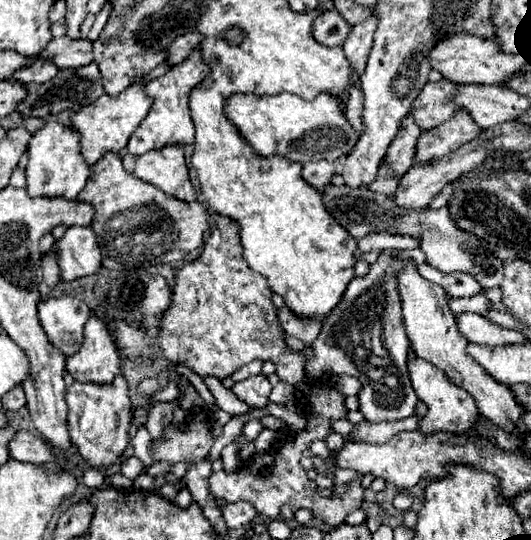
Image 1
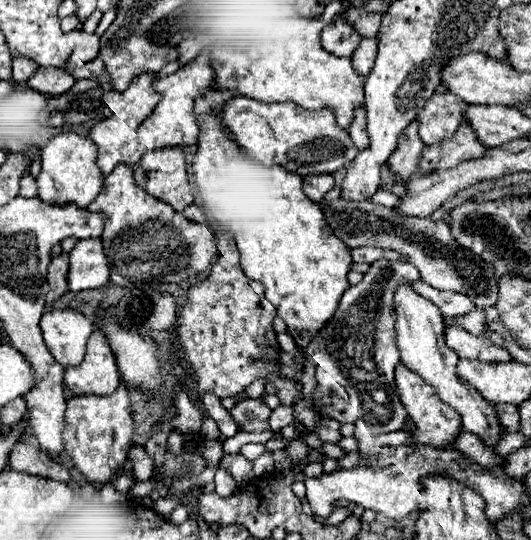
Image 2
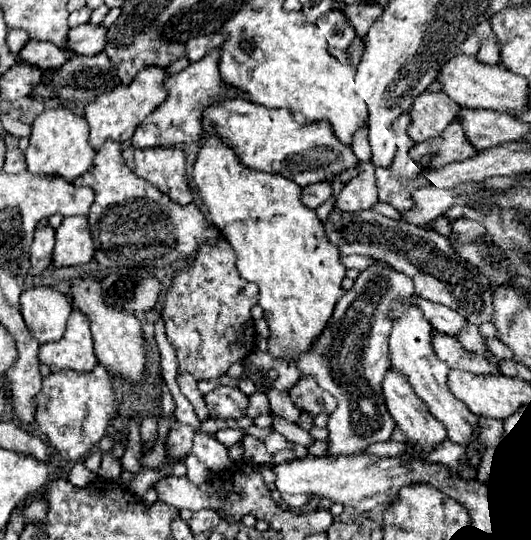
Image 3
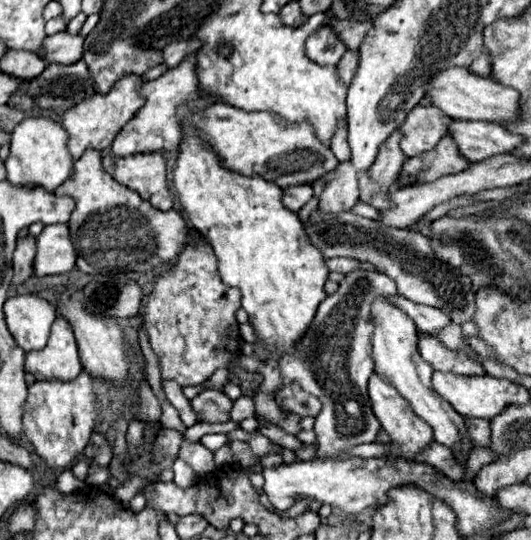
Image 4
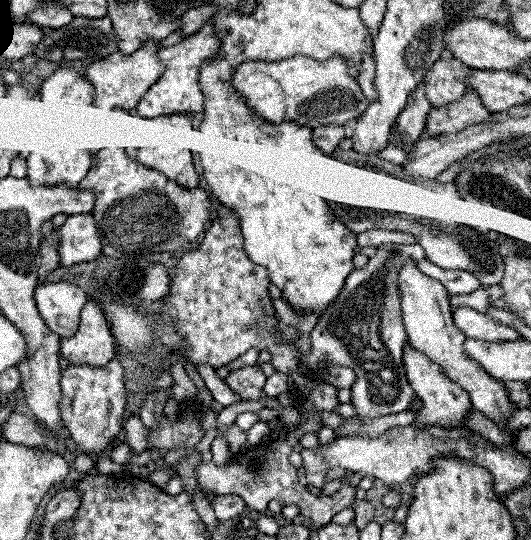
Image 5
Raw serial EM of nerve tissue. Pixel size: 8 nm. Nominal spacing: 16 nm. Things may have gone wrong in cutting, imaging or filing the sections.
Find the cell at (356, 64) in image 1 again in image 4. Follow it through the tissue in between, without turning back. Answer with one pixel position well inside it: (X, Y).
(349, 63)

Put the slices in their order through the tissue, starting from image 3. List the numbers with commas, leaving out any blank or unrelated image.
3, 4, 2, 5, 1

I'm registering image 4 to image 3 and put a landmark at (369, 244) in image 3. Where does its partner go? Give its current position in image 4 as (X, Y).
(351, 246)

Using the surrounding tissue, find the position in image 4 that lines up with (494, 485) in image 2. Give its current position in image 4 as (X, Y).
(464, 499)

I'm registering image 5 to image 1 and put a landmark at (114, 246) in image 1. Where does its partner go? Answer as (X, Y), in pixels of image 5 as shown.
(113, 234)

